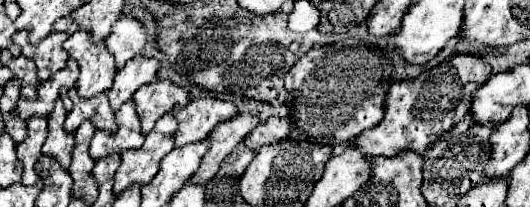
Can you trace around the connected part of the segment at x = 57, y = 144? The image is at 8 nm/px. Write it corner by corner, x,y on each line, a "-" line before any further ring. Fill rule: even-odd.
57,102
53,112
47,116
49,134
41,148
41,152
45,156
55,158
61,164
61,168
69,168
71,152
73,152
73,134
65,134
65,130
63,130
65,116
67,116
67,112
63,108
63,102

